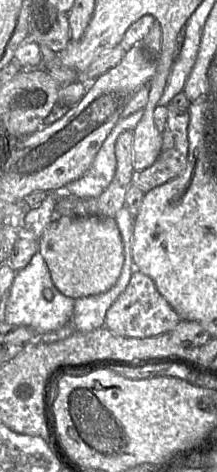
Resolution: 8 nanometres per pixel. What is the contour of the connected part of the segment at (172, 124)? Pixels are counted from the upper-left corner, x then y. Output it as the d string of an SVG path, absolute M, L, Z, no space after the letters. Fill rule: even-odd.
M171 102L167 105L168 116L160 155L156 162L143 171L135 171L132 184L144 193L179 176L186 168L189 140L188 110L181 110Z

